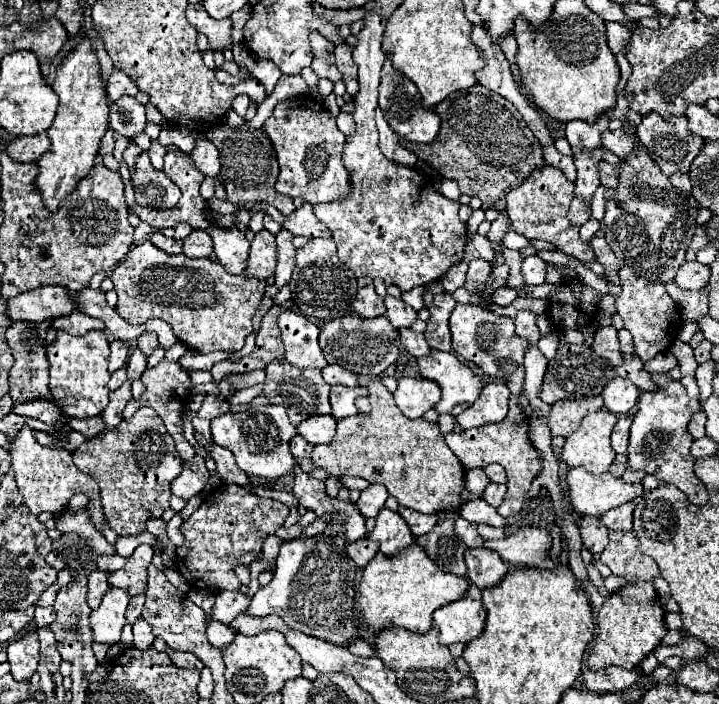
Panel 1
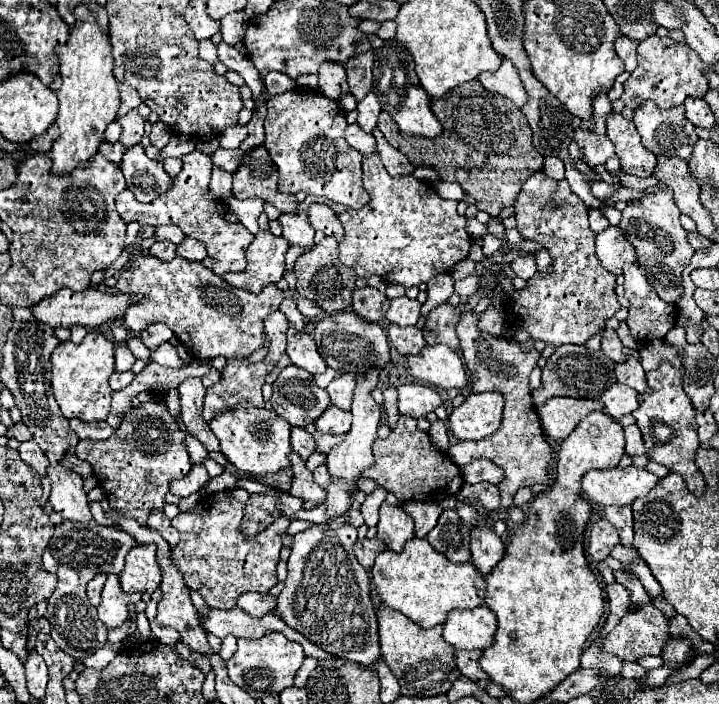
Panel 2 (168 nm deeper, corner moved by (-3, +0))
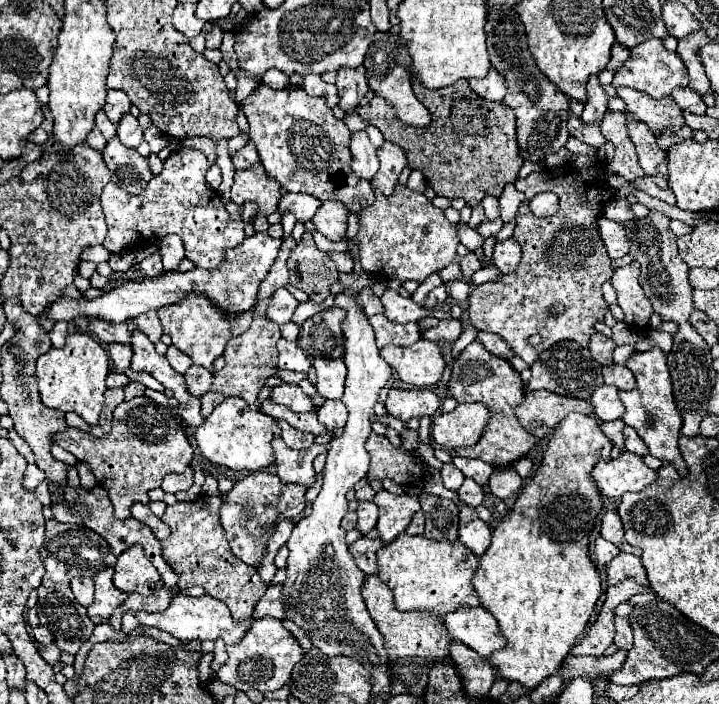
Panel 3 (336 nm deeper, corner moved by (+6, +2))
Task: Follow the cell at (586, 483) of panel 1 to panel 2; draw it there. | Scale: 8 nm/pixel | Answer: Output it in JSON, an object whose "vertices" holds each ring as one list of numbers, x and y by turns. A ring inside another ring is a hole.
{"vertices":[[633,465,621,469,589,471,583,477,583,493,593,505,631,505,637,497,647,495,657,483,657,475]]}

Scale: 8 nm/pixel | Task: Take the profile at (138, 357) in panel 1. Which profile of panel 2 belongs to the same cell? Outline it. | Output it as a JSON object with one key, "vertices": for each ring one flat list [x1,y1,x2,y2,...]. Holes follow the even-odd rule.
{"vertices":[[135,335,135,337,129,337,127,339,127,345,129,345,129,349,131,349,131,353,137,357,137,359,143,359,143,361,149,361,149,355,151,355,151,351,143,345,143,341]]}

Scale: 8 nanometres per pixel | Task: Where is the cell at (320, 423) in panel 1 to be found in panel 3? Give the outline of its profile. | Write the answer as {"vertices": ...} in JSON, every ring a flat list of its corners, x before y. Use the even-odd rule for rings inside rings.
{"vertices":[[324,401,324,405,316,411,318,421,328,429,328,433,340,429,346,423,348,411,342,401]]}

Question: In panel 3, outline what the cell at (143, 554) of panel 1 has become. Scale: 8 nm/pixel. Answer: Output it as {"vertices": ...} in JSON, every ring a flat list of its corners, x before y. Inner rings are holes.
{"vertices":[[132,545,122,555,118,555,118,563,114,567,116,589,126,593,150,595,158,581,160,581,160,573,144,555,142,545]]}

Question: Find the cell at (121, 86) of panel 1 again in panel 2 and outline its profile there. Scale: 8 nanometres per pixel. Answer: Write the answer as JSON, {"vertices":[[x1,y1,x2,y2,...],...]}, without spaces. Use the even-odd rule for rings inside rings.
{"vertices":[[125,83,119,85,119,91,121,91,121,107,119,107,117,115,123,117,125,113,129,113,131,109,137,109,141,105,141,97,139,97,139,93,133,87,129,87]]}

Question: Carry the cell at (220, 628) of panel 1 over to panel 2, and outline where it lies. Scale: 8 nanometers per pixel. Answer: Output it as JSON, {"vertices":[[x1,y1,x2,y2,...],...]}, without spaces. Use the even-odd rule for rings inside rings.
{"vertices":[[225,637,223,639,223,645,221,645,221,651,219,651,219,655,225,659,225,661,229,661,233,655,235,655,235,651,237,651,237,639,235,637]]}

